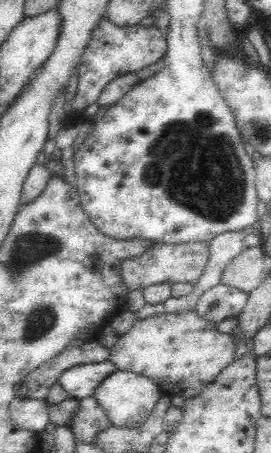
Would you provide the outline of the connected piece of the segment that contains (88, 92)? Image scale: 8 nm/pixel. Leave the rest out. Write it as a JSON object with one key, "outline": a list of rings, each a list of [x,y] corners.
{"outline":[[[105,17],[98,24],[98,28],[92,32],[92,40],[82,56],[82,62],[78,68],[78,94],[73,103],[75,109],[67,112],[67,115],[70,115],[70,120],[74,120],[74,122],[82,120],[82,110],[96,102],[109,80],[125,72],[139,71],[149,64],[153,64],[164,52],[166,52],[166,39],[164,31],[160,28],[146,28],[138,24],[120,28]]]}

